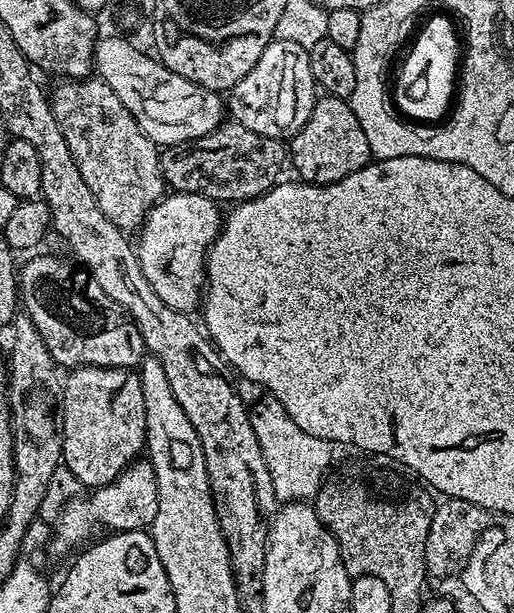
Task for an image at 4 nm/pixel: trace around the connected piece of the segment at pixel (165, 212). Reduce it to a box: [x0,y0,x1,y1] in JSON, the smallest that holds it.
[137,191,225,313]

